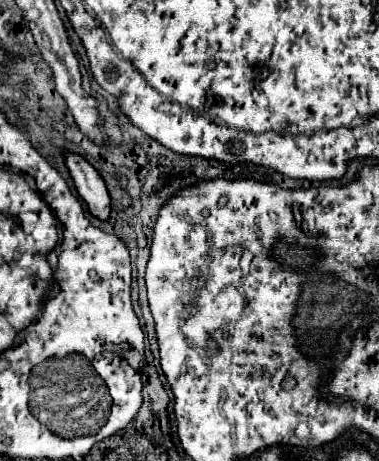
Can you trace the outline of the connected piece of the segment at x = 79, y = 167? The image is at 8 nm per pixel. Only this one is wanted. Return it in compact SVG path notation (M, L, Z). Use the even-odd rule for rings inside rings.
M74 153L66 155L66 167L70 169L74 187L80 195L80 199L86 203L90 215L94 215L100 221L108 221L110 195L106 191L104 179L98 175L98 171L84 157L74 155Z

